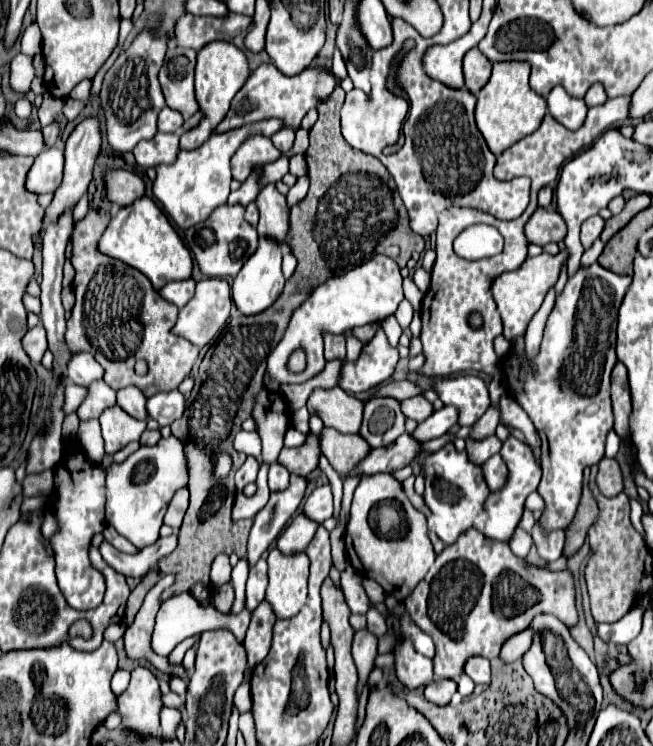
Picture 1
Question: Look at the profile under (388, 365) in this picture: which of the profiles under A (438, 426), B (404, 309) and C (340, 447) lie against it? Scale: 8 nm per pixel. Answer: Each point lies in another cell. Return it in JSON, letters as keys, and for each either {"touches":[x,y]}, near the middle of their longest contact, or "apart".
{"A":"apart","B":"apart","C":"apart"}

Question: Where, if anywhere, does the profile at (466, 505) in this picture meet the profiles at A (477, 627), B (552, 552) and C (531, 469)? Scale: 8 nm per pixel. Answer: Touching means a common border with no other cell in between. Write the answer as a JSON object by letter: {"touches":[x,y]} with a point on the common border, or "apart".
{"A":{"touches":[459,535]},"B":"apart","C":{"touches":[479,508]}}

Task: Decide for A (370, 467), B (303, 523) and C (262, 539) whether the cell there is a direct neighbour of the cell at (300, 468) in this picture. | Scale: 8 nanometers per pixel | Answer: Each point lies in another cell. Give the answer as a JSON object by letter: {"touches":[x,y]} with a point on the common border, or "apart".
{"A":"apart","B":"apart","C":{"touches":[297,475]}}

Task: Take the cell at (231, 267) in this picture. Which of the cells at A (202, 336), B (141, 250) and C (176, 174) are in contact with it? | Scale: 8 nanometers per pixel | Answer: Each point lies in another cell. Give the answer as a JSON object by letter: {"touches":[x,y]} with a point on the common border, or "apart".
{"A":{"touches":[218,277]},"B":{"touches":[186,246]},"C":{"touches":[204,219]}}

